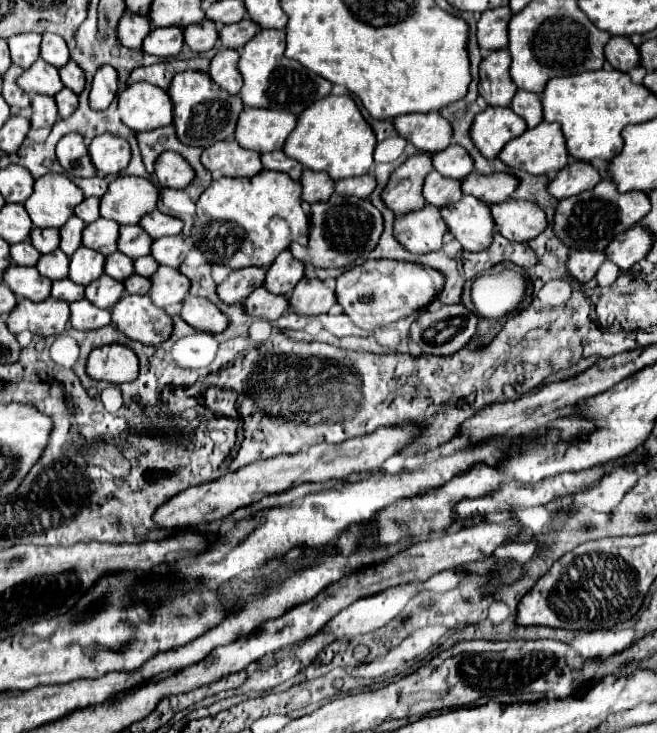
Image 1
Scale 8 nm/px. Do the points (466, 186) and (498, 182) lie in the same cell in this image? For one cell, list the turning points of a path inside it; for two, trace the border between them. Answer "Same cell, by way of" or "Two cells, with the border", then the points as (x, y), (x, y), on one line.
Same cell, by way of (482, 187)

